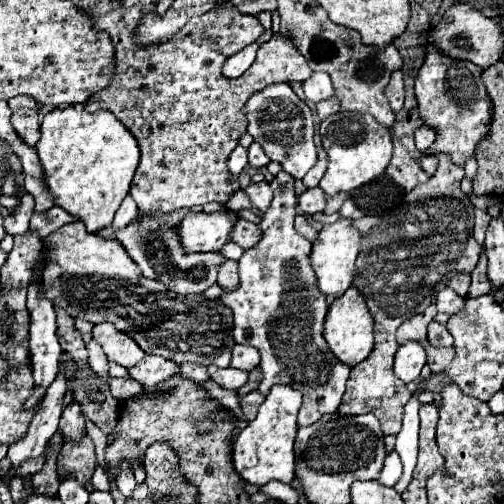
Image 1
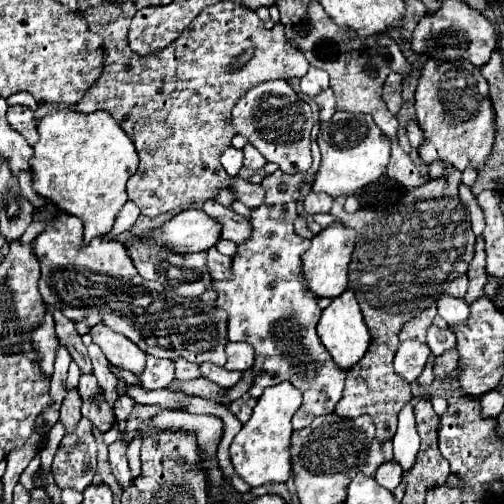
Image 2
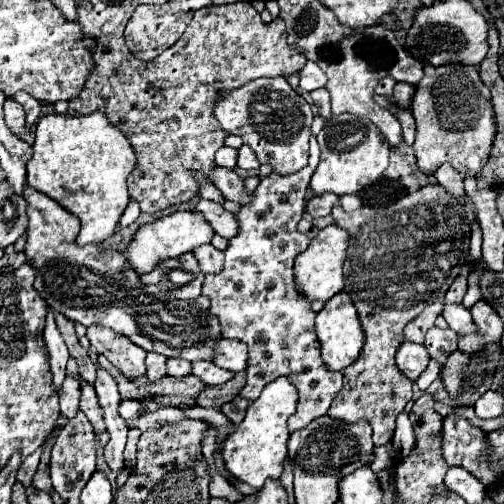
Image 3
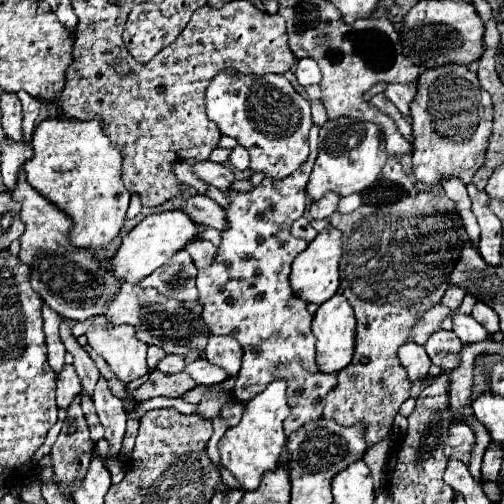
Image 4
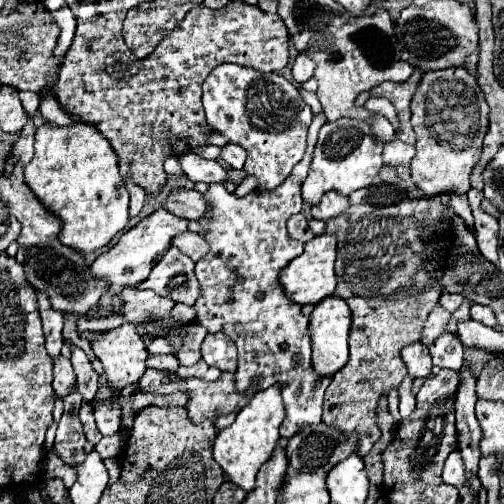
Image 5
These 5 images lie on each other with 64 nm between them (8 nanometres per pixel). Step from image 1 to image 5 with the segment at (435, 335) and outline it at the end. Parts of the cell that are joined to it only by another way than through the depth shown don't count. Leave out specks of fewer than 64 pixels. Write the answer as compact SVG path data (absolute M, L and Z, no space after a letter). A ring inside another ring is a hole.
M450 332L442 334L430 346L430 356L434 360L434 366L438 366L438 368L460 370L462 368L462 344L460 344L458 336L454 336Z

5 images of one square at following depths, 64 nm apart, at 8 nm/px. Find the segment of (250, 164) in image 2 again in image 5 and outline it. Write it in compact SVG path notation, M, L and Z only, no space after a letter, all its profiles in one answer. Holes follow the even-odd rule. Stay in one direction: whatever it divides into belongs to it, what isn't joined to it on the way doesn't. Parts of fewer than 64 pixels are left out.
M226 144L226 146L222 146L220 160L230 164L232 168L242 168L244 160L246 160L246 152L244 152L244 148L240 148L236 144Z

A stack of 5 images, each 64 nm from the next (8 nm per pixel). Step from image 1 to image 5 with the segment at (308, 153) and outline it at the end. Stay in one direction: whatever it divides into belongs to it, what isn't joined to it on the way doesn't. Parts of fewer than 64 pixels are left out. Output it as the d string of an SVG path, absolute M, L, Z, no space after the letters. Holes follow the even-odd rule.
M220 64L208 74L208 78L202 84L202 90L204 90L202 102L204 102L208 126L216 130L218 134L222 134L232 144L238 144L246 150L248 158L246 158L244 170L248 176L254 176L258 180L256 190L270 192L278 188L286 180L294 164L302 160L304 150L306 150L306 130L312 122L312 110L300 98L296 86L276 72L270 76L264 76L262 72L254 68L246 68L238 64Z

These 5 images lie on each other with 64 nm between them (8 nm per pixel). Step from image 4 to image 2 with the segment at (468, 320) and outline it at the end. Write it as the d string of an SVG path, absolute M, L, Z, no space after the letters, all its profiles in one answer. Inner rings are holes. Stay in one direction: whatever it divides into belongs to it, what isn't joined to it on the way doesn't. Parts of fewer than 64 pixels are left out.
M442 296L438 300L438 314L448 322L448 326L458 326L458 324L464 324L468 320L470 308L464 300Z

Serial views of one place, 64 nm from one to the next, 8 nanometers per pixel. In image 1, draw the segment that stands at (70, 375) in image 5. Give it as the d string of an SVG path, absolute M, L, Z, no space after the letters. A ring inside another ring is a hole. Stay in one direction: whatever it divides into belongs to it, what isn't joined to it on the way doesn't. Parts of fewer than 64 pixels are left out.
M72 400L64 408L64 412L60 416L60 432L62 432L62 436L66 440L76 440L78 442L82 432L84 432L84 422L86 422L86 418L80 412L80 404L76 400Z

